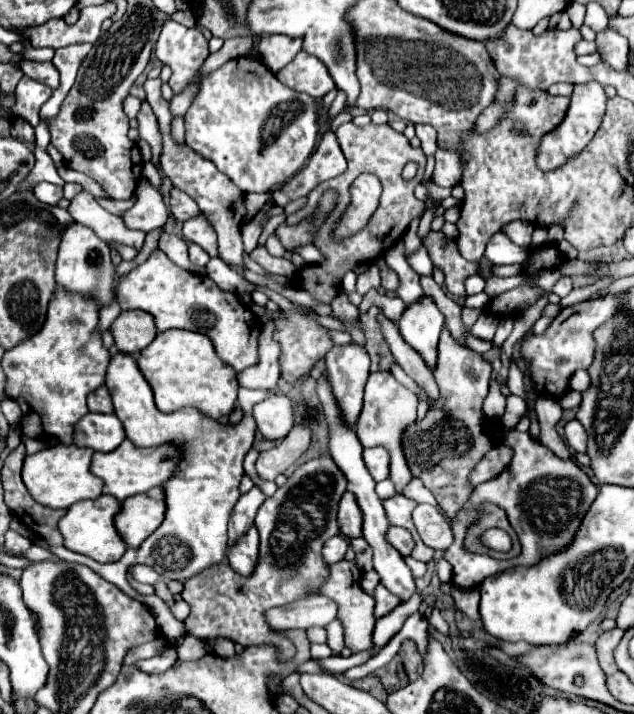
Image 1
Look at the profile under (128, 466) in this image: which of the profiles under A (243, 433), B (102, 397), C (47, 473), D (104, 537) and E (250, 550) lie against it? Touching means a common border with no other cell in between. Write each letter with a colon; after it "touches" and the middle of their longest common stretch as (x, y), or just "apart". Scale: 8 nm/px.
A: touches (157, 446)
B: apart
C: touches (93, 474)
D: touches (112, 496)
E: apart

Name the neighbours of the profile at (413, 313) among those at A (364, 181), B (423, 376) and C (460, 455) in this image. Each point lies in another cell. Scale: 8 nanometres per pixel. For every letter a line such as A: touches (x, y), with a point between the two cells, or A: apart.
A: apart
B: touches (413, 348)
C: touches (436, 348)

